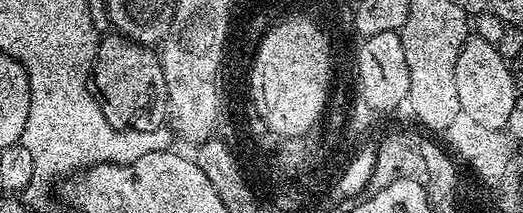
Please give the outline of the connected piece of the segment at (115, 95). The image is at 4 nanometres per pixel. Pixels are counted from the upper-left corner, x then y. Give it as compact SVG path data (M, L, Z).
M120 35L100 38L97 57L93 60L91 85L101 103L101 110L116 129L131 129L137 120L156 103L165 88L161 58L150 46L140 45Z

